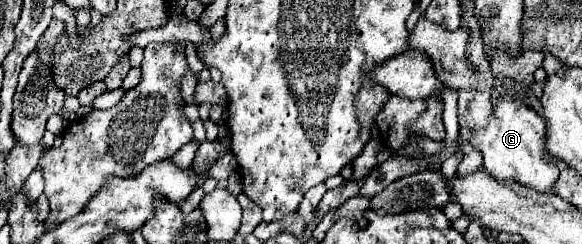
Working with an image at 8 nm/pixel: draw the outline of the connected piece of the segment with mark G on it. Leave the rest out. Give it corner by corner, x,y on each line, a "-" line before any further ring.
497,99
489,125
483,133
473,135
473,147
481,151
485,169
495,179
511,179
537,193
553,193
553,185
559,179
559,169
553,165
553,155
547,149
545,119
519,99

